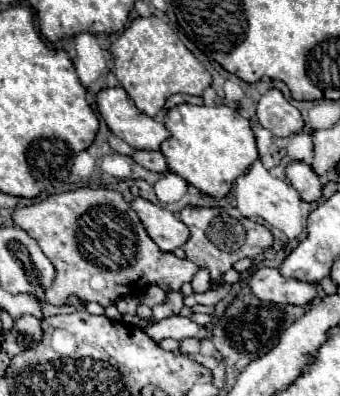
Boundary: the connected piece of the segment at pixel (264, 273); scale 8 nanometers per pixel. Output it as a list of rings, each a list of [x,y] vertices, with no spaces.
[[[259,268],[249,280],[251,292],[271,304],[309,304],[315,298],[315,284],[283,278],[277,268]]]

